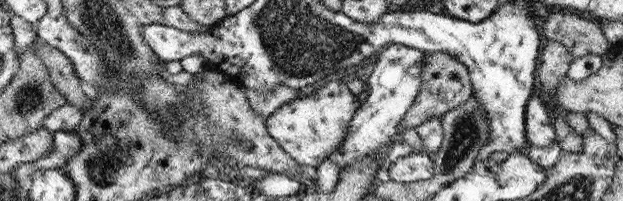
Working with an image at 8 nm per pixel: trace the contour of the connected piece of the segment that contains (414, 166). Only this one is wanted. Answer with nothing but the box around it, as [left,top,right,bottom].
[388,152,433,183]

